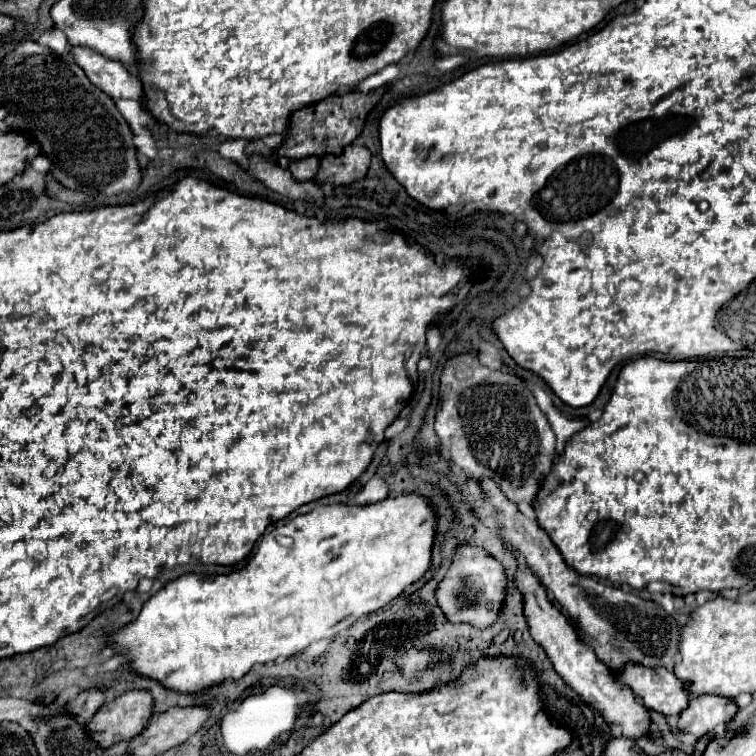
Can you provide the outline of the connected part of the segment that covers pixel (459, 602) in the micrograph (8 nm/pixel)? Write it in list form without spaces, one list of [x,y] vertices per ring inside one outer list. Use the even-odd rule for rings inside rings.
[[[459,545],[455,549],[453,561],[441,583],[435,587],[435,597],[441,613],[447,617],[449,623],[469,623],[477,629],[491,627],[503,611],[503,601],[507,595],[507,575],[505,567],[495,561],[485,549]]]

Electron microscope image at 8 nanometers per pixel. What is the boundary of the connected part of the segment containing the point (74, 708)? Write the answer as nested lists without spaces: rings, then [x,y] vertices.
[[[91,689],[91,691],[81,691],[75,699],[71,699],[63,711],[67,711],[69,715],[77,717],[77,723],[79,725],[85,725],[95,713],[97,709],[101,707],[105,699],[105,693],[97,691],[97,689]]]

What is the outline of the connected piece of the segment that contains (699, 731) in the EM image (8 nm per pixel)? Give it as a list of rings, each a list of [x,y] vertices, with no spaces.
[[[691,695],[687,707],[679,715],[679,731],[691,733],[695,737],[711,733],[717,725],[725,725],[737,707],[733,703],[725,705],[725,699],[719,695]]]

